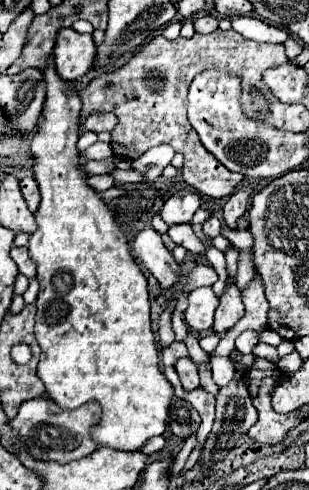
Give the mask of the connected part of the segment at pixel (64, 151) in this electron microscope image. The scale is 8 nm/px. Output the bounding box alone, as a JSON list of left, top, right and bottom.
[30,56,174,450]

